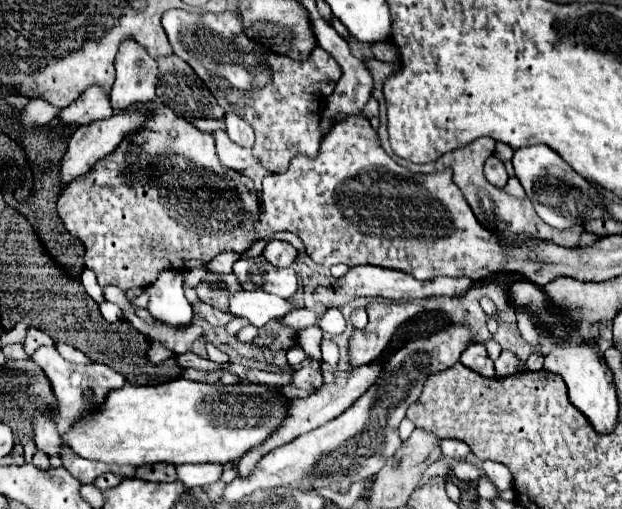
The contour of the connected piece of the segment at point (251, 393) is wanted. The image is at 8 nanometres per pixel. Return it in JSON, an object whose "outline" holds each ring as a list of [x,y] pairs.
{"outline":[[[178,378],[174,382],[156,384],[156,386],[136,386],[124,384],[122,388],[110,392],[106,398],[106,408],[100,408],[94,420],[86,420],[86,424],[78,424],[66,442],[70,448],[78,452],[78,456],[88,460],[116,462],[116,464],[132,464],[146,466],[156,462],[178,464],[236,464],[244,454],[262,446],[286,420],[286,396],[278,390],[270,390],[266,384],[234,384],[234,386],[218,386],[204,384],[186,378]]]}

